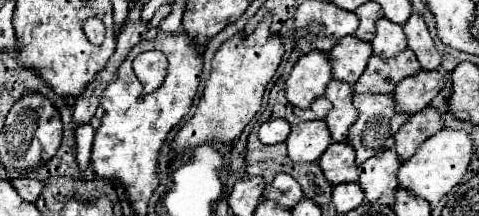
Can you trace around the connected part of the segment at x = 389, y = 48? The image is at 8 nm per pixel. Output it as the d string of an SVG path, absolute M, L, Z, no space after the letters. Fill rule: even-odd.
M386 17L378 19L376 37L372 41L374 55L378 55L378 57L394 57L400 51L404 51L406 47L408 47L408 43L406 43L406 35L404 35L402 27L388 21Z

